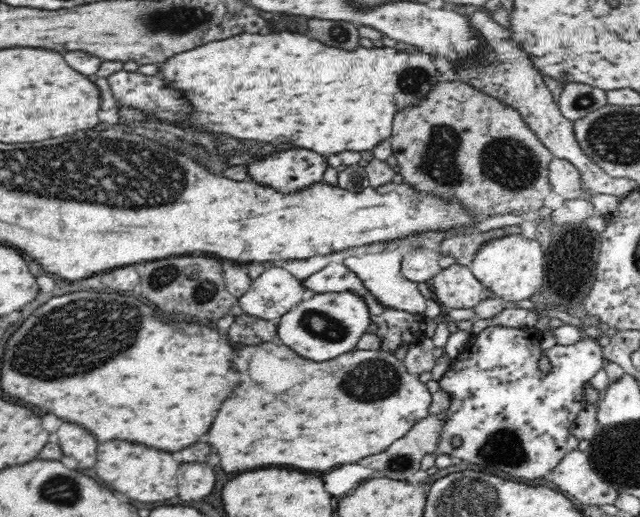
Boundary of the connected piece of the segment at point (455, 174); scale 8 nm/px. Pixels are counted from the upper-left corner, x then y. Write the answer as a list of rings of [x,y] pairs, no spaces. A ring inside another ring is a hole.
[[[459,79],[433,85],[419,105],[401,109],[393,121],[391,145],[404,183],[423,193],[439,193],[436,196],[445,201],[456,201],[474,217],[538,212],[552,191],[547,169],[554,156],[529,129],[520,113]]]

